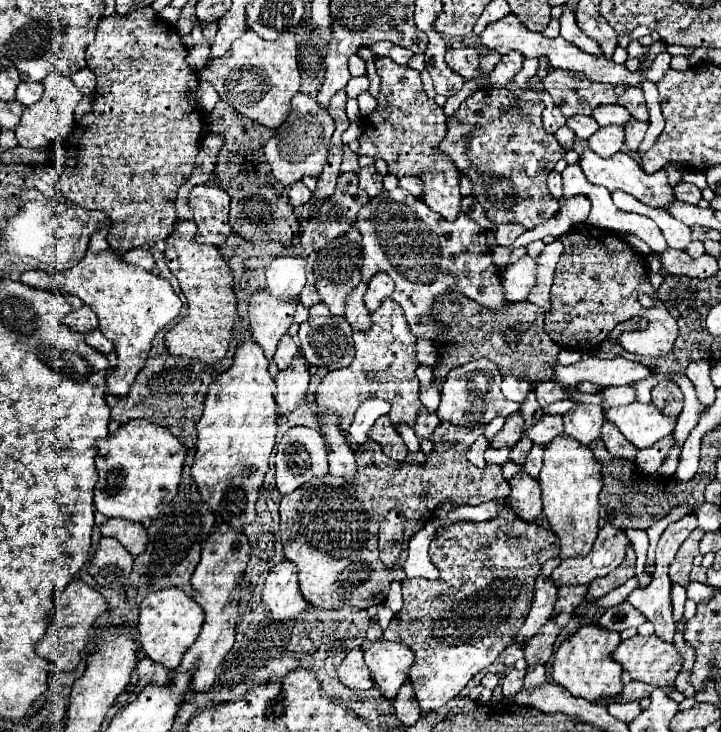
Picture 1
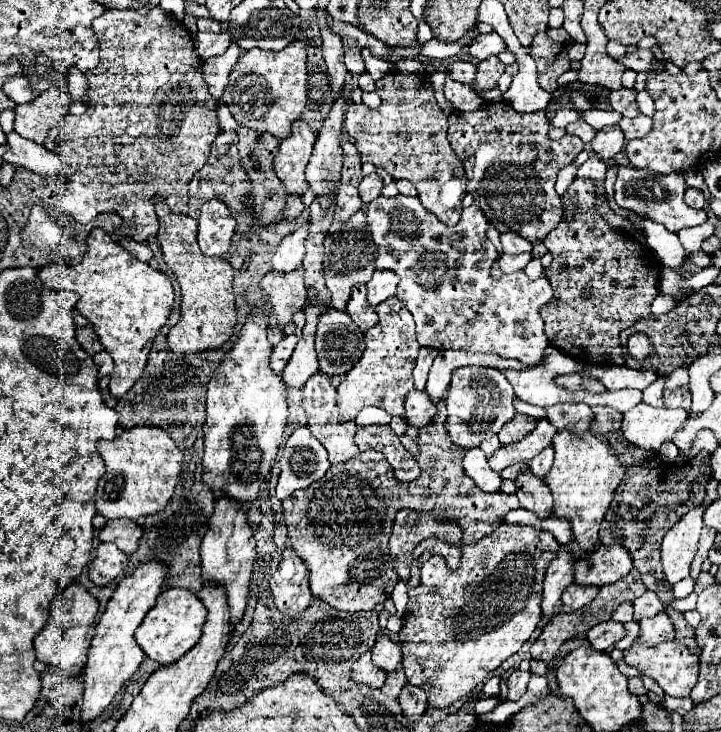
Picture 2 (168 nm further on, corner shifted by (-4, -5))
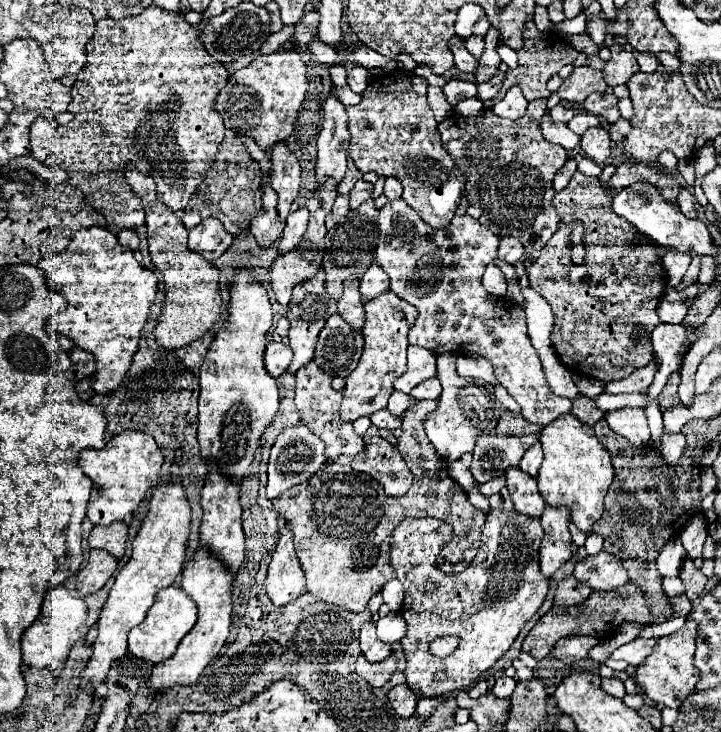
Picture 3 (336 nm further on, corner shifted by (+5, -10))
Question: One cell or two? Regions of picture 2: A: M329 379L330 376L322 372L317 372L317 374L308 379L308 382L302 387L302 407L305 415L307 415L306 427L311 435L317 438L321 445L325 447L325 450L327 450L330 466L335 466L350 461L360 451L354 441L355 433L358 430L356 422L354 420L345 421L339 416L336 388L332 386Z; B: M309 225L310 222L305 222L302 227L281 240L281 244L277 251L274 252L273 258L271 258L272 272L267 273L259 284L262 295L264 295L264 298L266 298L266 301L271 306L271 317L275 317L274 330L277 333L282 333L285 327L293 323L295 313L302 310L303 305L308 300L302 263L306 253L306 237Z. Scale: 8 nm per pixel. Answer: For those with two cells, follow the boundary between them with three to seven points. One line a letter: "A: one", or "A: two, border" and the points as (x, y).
A: one
B: two, border (302, 266), (284, 274), (272, 272)

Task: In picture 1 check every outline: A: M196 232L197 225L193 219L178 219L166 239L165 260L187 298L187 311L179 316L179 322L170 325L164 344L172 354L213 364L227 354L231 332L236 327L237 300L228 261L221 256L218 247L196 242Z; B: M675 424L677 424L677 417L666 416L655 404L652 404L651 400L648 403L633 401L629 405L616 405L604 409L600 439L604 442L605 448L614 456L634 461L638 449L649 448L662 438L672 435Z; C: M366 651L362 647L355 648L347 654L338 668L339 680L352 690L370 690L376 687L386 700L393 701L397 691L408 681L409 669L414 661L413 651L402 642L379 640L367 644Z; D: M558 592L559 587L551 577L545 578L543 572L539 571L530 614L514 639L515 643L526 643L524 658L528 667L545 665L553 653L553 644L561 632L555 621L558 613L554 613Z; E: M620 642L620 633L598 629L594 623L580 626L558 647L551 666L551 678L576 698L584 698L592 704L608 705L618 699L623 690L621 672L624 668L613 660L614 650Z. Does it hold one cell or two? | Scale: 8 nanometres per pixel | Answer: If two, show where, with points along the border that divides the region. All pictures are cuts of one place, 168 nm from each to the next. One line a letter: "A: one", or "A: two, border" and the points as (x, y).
A: one
B: two, border (604, 417), (620, 433), (638, 448)
C: two, border (364, 651), (364, 663), (372, 676), (375, 686)
D: two, border (553, 612), (540, 628), (526, 643)
E: one

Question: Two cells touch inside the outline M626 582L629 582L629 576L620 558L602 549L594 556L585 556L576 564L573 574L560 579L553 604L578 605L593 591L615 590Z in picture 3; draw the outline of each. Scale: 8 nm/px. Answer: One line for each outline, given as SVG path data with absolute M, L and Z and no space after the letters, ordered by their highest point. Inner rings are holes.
M603 550L598 554L585 556L575 566L574 577L593 591L610 591L629 582L628 573L620 558Z
M574 574L560 579L554 596L554 605L556 606L572 606L584 602L588 595L593 592L586 584L580 583Z

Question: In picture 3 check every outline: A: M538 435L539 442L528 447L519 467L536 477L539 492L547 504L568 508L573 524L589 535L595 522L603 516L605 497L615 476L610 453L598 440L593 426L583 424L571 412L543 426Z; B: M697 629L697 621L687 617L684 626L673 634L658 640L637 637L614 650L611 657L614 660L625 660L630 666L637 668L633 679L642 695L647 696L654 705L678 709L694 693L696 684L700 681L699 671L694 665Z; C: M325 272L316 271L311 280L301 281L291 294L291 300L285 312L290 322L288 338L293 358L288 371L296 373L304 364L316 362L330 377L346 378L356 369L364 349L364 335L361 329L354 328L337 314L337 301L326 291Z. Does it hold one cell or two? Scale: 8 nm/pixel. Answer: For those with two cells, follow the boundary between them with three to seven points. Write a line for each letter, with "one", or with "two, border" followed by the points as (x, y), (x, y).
A: two, border (539, 440), (542, 448), (542, 461), (536, 477)
B: two, border (656, 640), (652, 651), (636, 667)
C: two, border (336, 313), (332, 313), (327, 318), (319, 332), (312, 357), (313, 360)

